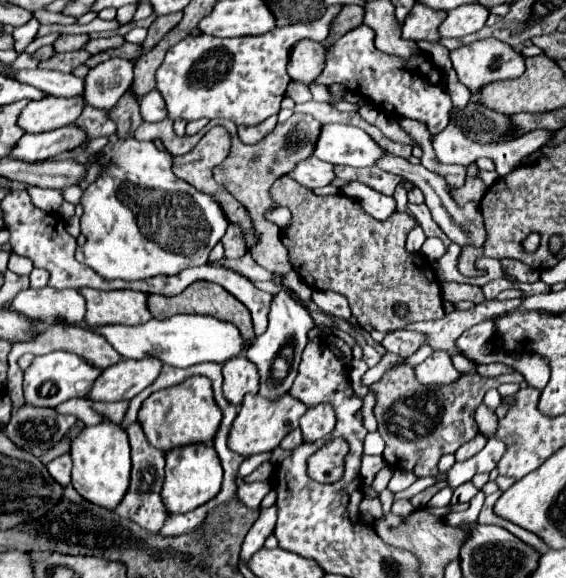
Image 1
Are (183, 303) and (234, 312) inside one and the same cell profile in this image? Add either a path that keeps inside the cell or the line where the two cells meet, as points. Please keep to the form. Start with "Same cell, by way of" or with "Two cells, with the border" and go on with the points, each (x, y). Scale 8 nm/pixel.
Same cell, by way of (209, 298)

